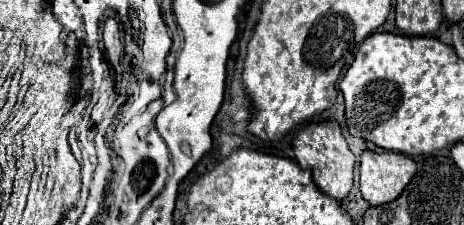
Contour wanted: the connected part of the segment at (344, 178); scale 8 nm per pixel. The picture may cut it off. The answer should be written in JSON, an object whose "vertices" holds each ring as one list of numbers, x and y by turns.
{"vertices":[[321,122,321,124,303,126,301,130,295,132,293,150,295,150,297,164,305,170,311,170,313,182,323,194,329,194,337,202,343,202,347,198,347,194,351,192,351,186,353,186,355,156,351,154,337,122]]}

